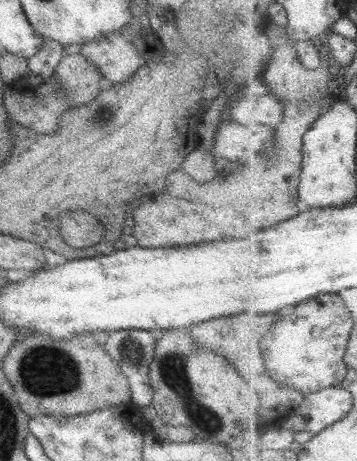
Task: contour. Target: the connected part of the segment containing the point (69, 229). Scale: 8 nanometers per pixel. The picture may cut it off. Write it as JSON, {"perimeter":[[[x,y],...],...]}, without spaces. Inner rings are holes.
{"perimeter":[[[72,210],[59,215],[59,237],[70,248],[93,247],[105,234],[103,223],[85,210]]]}

